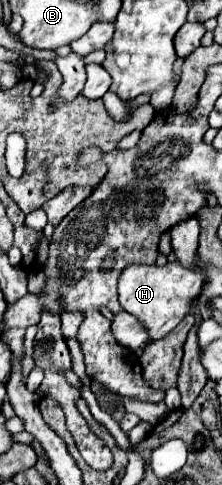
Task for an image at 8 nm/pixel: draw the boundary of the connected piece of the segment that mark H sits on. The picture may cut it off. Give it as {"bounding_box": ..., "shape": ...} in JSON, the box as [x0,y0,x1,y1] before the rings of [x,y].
{"bounding_box":[119,263,201,341],"shape":[[[169,263],[165,267],[157,265],[131,265],[121,273],[119,279],[119,303],[123,311],[137,317],[137,321],[147,329],[149,341],[157,341],[171,333],[181,319],[191,311],[195,295],[201,291],[201,273],[195,269],[185,269],[181,263]]]}

